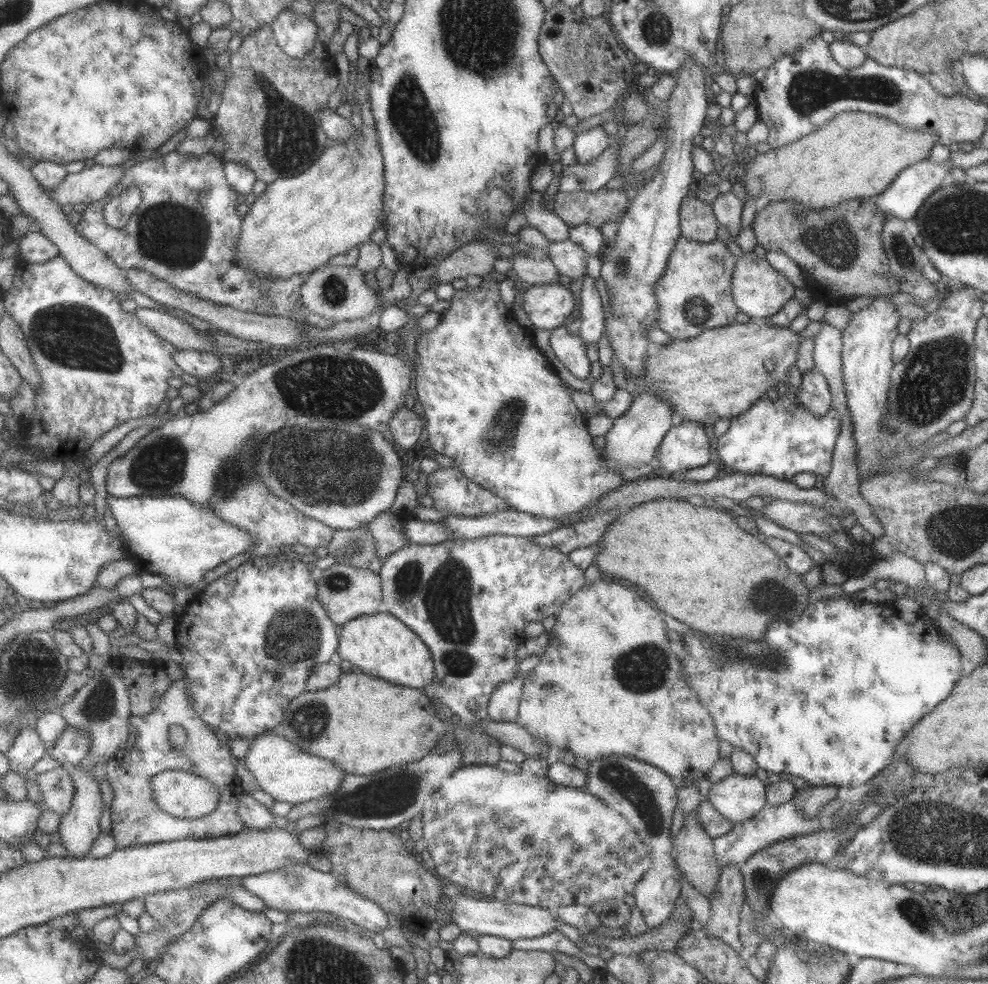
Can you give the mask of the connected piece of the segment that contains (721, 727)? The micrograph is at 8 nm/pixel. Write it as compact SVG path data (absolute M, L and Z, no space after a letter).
M846 596L823 597L810 602L803 610L803 614L796 621L789 620L789 624L785 624L783 620L771 622L771 626L765 632L765 642L749 642L743 638L735 640L735 638L723 636L721 648L719 648L719 636L709 636L709 634L705 636L699 632L689 632L689 634L683 634L683 638L685 638L685 658L681 660L682 672L686 677L686 682L697 694L699 701L706 707L714 721L715 736L719 740L728 742L733 749L743 749L751 754L755 764L767 773L773 772L773 774L779 775L780 772L784 772L790 777L803 779L809 786L835 786L846 789L863 785L868 780L875 778L890 764L889 762L895 754L894 748L899 746L905 733L924 715L930 713L933 706L938 706L939 702L949 696L961 671L962 656L958 652L958 648L947 639L950 636L938 628L935 620L924 620L914 626L907 626L890 603L849 601Z

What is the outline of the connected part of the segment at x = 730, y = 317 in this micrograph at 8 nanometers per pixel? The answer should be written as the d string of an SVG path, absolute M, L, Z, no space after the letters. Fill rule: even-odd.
M680 236L667 258L661 278L653 286L653 295L658 303L658 318L653 326L674 339L685 339L697 336L705 329L736 322L738 311L731 296L735 261L722 237L703 243Z

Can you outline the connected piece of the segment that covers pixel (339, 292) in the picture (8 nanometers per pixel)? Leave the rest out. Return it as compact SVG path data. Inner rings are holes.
M330 263L310 274L309 280L302 286L302 300L311 314L338 321L352 321L371 316L379 306L387 304L378 300L377 291L367 284L365 273L357 266L331 266Z

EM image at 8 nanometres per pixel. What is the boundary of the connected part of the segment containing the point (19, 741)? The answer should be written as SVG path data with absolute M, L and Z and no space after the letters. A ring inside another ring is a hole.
M25 728L15 738L11 748L7 752L7 756L11 760L11 771L25 775L47 753L48 746L36 728Z

